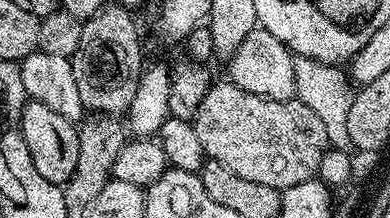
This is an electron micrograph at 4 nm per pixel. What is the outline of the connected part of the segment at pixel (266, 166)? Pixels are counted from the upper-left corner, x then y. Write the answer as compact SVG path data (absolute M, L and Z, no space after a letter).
M217 80L210 86L196 112L194 124L205 158L222 163L222 167L234 171L234 175L242 175L242 179L254 179L254 183L262 183L262 187L274 187L281 191L313 180L319 174L322 159L330 148L322 119L318 119L318 115L314 115L314 111L301 101L279 101L254 95L250 91L242 91L242 87L233 85L231 80L223 80Z

